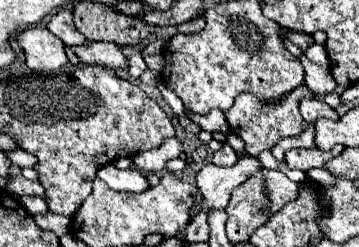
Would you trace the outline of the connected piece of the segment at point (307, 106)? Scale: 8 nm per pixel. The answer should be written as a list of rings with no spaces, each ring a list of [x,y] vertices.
[[[302,99],[300,101],[300,113],[304,117],[306,123],[314,125],[316,119],[324,117],[324,119],[338,119],[338,113],[334,109],[330,109],[330,105],[326,105],[322,99]]]

